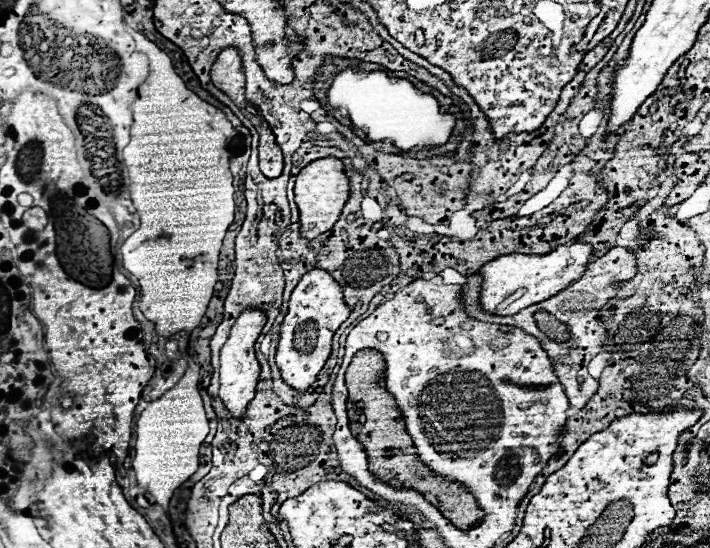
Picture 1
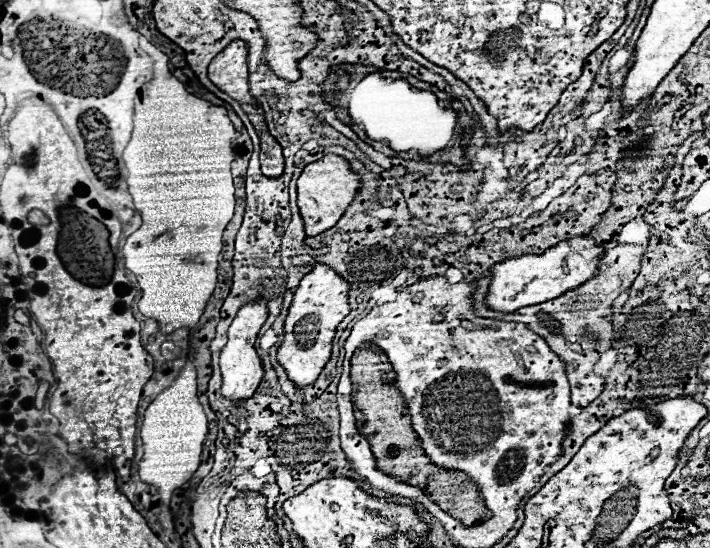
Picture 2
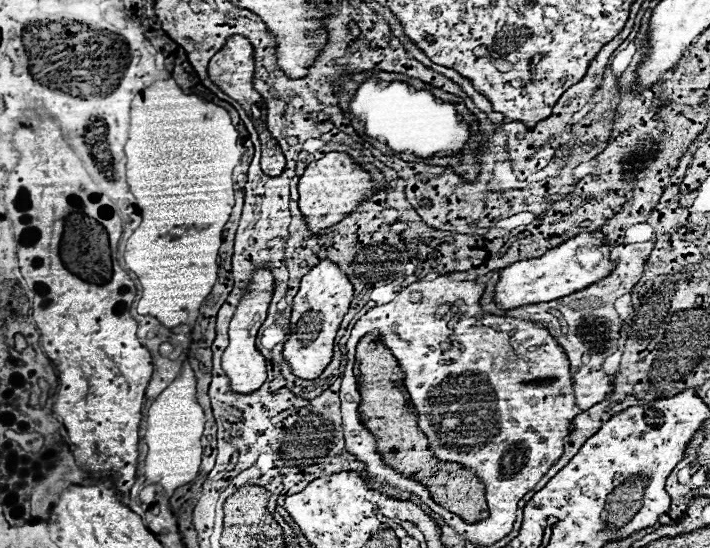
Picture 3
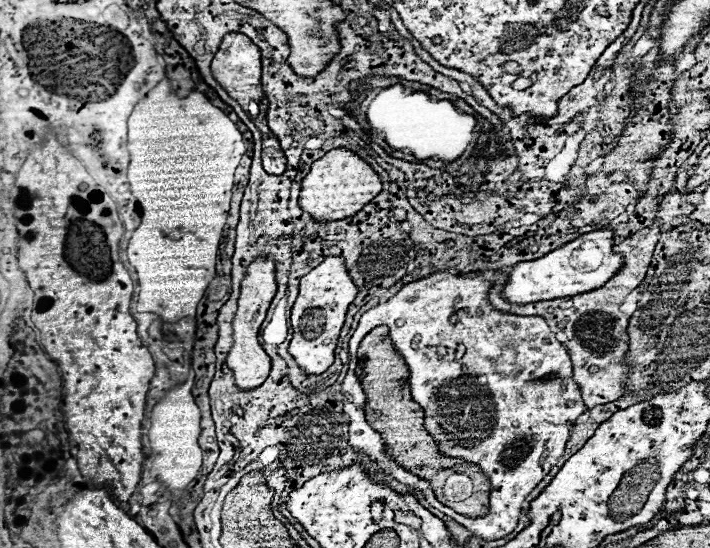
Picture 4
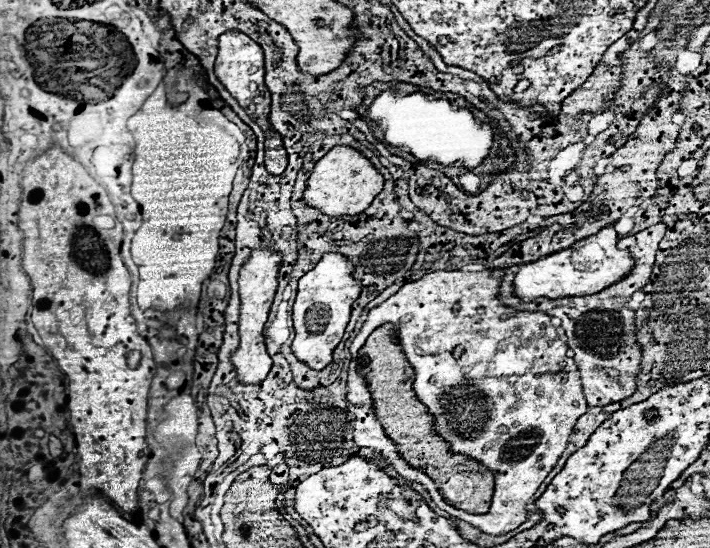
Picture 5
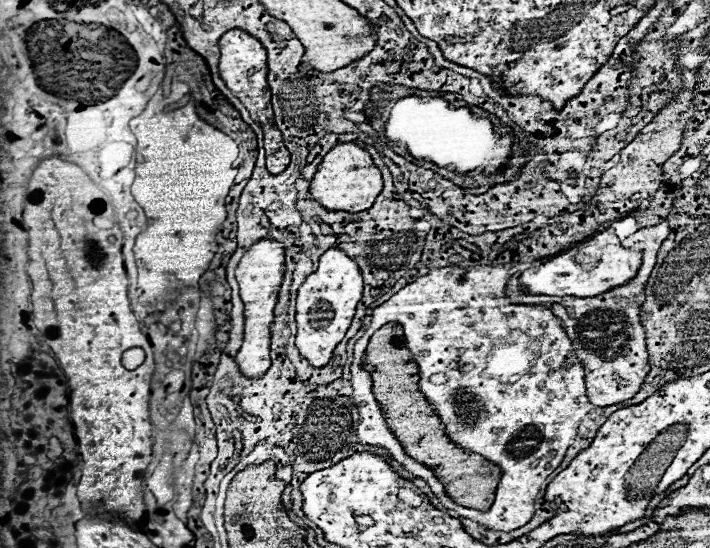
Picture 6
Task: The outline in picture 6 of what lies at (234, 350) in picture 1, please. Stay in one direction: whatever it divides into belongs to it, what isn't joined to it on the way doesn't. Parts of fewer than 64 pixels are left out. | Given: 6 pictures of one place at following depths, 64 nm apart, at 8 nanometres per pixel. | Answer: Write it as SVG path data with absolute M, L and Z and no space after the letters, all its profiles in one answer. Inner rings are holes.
M258 240L240 260L236 280L244 302L244 342L236 354L236 364L246 378L262 378L270 368L270 324L274 320L274 304L284 276L284 248L276 240Z

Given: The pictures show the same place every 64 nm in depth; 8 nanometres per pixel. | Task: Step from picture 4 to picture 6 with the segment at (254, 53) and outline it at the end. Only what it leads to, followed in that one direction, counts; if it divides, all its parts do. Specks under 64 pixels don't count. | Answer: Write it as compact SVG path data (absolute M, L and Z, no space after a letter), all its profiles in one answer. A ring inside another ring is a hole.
M228 30L220 38L220 78L240 100L250 90L264 90L266 84L266 50L244 30Z

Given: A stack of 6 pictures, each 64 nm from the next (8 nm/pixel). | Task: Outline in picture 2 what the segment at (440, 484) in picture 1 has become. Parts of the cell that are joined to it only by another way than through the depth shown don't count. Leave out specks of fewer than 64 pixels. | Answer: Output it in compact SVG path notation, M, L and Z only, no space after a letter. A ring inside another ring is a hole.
M364 344L354 352L350 366L350 380L352 380L352 396L354 396L352 404L354 404L356 428L362 434L366 434L378 470L396 478L398 482L408 482L412 486L418 486L426 494L430 492L432 502L436 502L446 514L460 520L464 526L474 526L476 522L490 518L478 494L476 484L468 480L468 476L464 476L462 472L438 468L432 462L428 462L428 456L424 454L420 440L412 430L410 414L404 408L404 400L400 392L392 386L394 380L392 366L380 348Z

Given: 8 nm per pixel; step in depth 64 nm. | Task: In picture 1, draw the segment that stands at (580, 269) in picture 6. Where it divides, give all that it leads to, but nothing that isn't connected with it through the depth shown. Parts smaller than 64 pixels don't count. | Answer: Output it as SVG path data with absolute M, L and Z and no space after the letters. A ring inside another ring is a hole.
M566 244L566 246L558 246L556 250L542 254L542 256L528 256L528 254L504 254L498 256L490 262L486 262L478 274L482 276L482 288L480 288L480 308L488 314L498 314L498 316L508 316L508 314L516 314L528 306L534 306L538 302L548 300L550 296L558 294L560 290L564 290L570 282L578 280L584 270L586 264L592 260L592 246L588 244ZM516 290L524 290L524 294L510 302L504 310L498 310L498 304L504 302L510 294L514 294Z

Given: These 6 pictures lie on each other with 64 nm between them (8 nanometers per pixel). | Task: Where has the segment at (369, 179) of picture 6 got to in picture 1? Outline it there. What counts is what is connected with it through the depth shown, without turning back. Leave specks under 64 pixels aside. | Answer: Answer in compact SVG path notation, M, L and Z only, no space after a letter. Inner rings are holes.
M326 156L304 166L302 172L296 176L296 186L294 186L294 202L300 210L300 236L306 240L314 240L320 234L332 230L332 226L340 218L342 206L348 200L348 190L350 190L348 178L338 158Z

